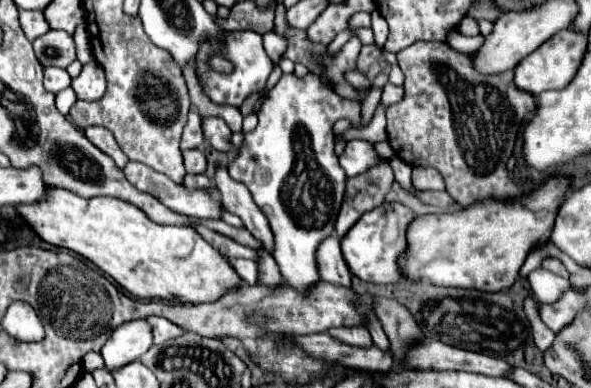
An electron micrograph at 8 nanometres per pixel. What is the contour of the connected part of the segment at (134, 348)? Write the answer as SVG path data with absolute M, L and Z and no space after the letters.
M129 321L111 333L101 349L101 355L105 367L111 371L137 361L151 345L151 327L145 321Z

